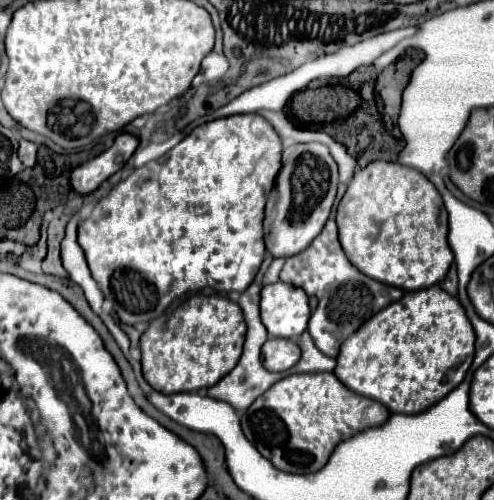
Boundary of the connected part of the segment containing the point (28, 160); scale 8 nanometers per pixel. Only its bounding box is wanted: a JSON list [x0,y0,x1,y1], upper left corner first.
[19,140,37,168]

